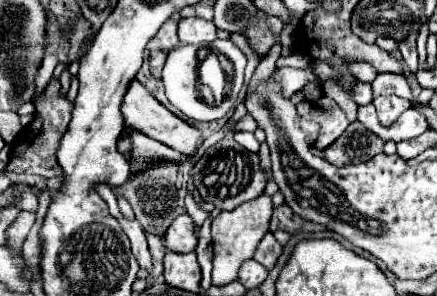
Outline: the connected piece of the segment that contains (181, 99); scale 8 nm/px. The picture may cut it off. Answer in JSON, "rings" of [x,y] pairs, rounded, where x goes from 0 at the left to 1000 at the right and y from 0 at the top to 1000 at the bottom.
{"rings":[[[410,152],[400,166],[387,172],[378,226],[373,226],[373,287],[378,287],[378,321],[387,334],[391,355],[400,355],[419,389],[428,389],[442,409],[487,409],[487,402],[506,402],[519,389],[519,375],[533,361],[538,334],[515,334],[501,361],[478,361],[474,348],[465,348],[460,321],[451,314],[451,179],[460,159],[451,152]]]}

